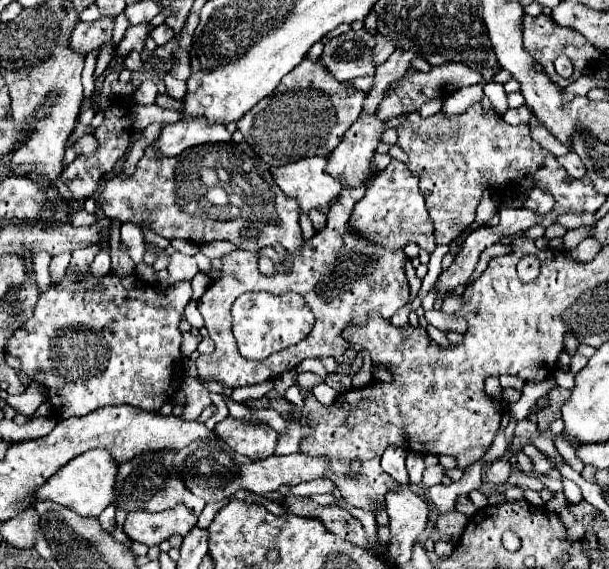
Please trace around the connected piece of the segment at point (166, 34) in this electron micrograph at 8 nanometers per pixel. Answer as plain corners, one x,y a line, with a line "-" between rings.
158,25
156,29
152,29
152,33
150,33
150,37
156,41
156,45
164,45
166,41
170,41
172,37
174,37
174,33
172,33
172,29
168,29
168,25

